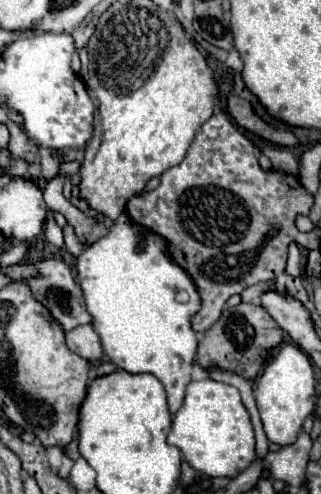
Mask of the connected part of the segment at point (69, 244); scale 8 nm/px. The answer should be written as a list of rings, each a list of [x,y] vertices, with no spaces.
[[[68,224],[62,229],[64,236],[64,249],[70,253],[70,255],[74,255],[74,257],[78,257],[82,251],[84,251],[84,245],[78,241],[78,237],[74,235],[74,230]]]

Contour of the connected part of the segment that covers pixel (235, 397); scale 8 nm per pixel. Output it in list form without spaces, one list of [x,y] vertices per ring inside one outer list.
[[[214,379],[192,381],[188,385],[186,399],[174,415],[168,443],[182,451],[190,467],[208,477],[236,477],[256,459],[254,431],[238,389]]]

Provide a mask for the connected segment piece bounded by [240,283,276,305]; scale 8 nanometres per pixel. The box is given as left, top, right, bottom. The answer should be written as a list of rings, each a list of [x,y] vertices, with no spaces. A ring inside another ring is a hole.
[[[259,283],[248,286],[242,291],[240,297],[243,302],[254,302],[254,304],[258,305],[260,295],[262,295],[262,293],[264,293],[268,289],[276,289],[276,285],[270,284],[269,286],[268,283]]]

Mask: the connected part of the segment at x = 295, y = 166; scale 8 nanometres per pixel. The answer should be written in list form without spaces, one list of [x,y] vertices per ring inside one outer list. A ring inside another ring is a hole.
[[[266,147],[266,149],[262,149],[262,153],[270,157],[272,167],[276,171],[290,173],[290,175],[296,175],[296,177],[300,175],[300,163],[290,149],[286,149],[286,147],[280,147],[280,149],[278,147]]]

